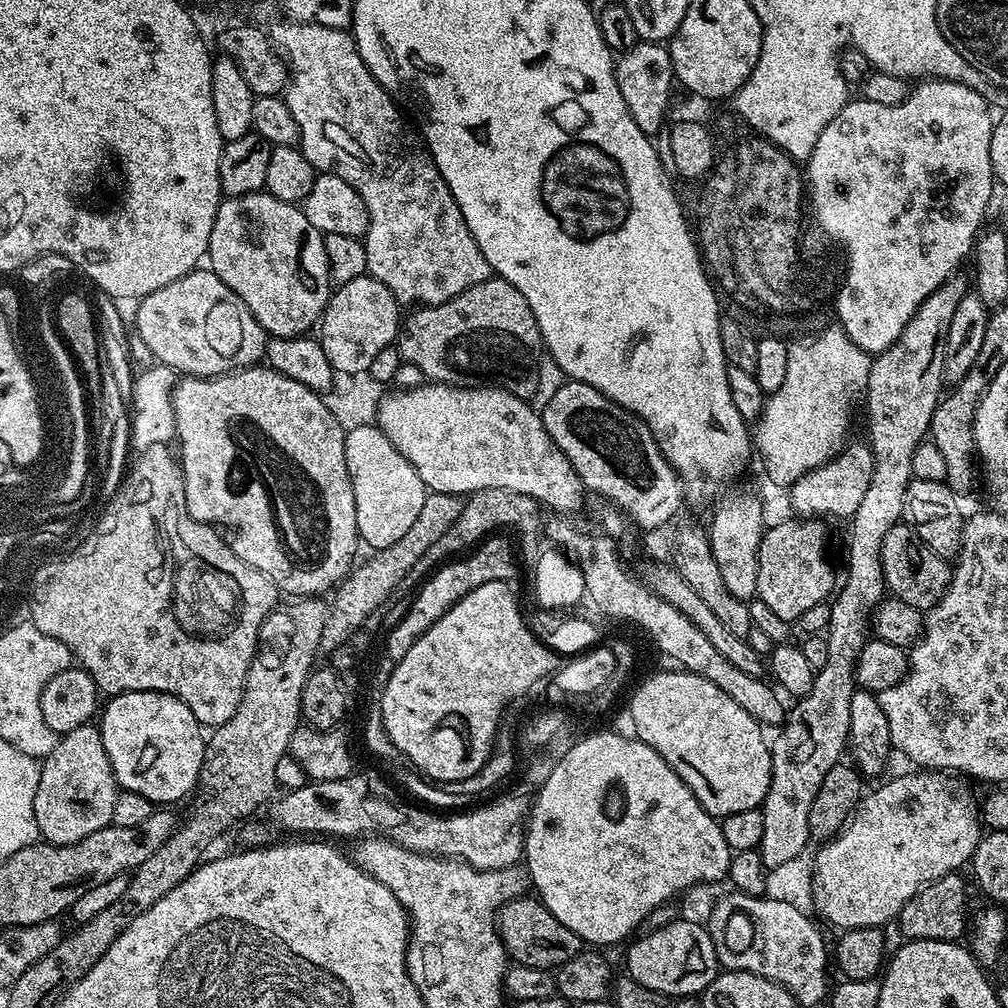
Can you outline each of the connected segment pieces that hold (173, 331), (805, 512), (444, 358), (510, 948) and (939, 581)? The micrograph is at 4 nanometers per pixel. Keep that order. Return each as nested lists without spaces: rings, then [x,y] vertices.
[[[193,270],[188,272],[182,278],[178,278],[174,282],[170,282],[170,286],[162,286],[162,290],[154,290],[154,294],[143,296],[135,305],[136,308],[136,328],[134,324],[134,332],[139,340],[146,342],[146,346],[152,352],[153,361],[159,362],[161,365],[175,369],[177,373],[189,376],[225,376],[228,372],[234,372],[241,368],[251,368],[259,365],[265,359],[266,349],[269,342],[269,335],[264,331],[264,327],[258,322],[258,318],[254,318],[254,314],[250,314],[250,310],[246,306],[246,302],[242,302],[242,298],[238,298],[238,294],[234,294],[234,290],[230,290],[230,286],[226,286],[226,282],[222,282],[222,278],[218,278],[211,270]]]
[[[849,443],[832,460],[818,466],[812,472],[798,478],[790,487],[792,508],[800,518],[825,518],[824,516],[844,516],[851,518],[862,506],[862,497],[870,486],[874,470],[872,450],[867,443]]]
[[[489,278],[446,302],[420,306],[409,312],[412,313],[403,317],[398,333],[400,358],[405,365],[422,370],[425,381],[450,384],[453,388],[501,388],[531,401],[534,390],[538,390],[542,341],[530,302],[526,302],[510,282]]]
[[[521,894],[515,900],[506,902],[496,913],[496,929],[500,932],[500,940],[504,943],[504,951],[515,963],[522,966],[538,966],[555,970],[570,962],[582,951],[582,941],[574,934],[539,899],[531,895]]]
[[[898,523],[886,534],[882,542],[882,570],[887,591],[895,599],[910,602],[910,606],[927,610],[943,598],[952,580],[952,568],[945,557],[934,554],[913,528],[906,523]]]

